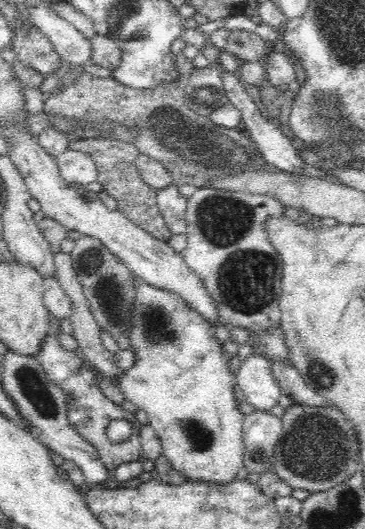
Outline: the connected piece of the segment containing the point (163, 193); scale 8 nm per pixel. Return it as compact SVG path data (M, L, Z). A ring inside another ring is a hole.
M173 184L157 191L157 204L160 213L173 235L183 234L187 228L188 198L182 195L178 189L179 187Z

